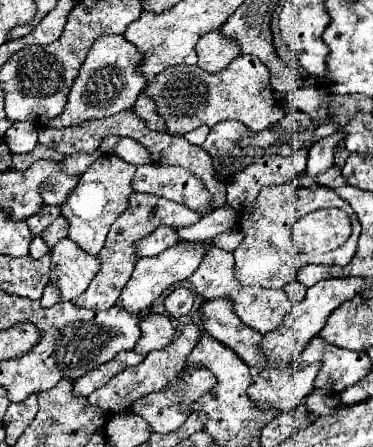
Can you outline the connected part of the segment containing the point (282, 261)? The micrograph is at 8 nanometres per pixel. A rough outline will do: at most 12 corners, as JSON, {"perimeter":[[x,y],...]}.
{"perimeter":[[263,187],[243,209],[235,279],[283,289],[311,263],[295,221],[339,207],[333,189]]}

